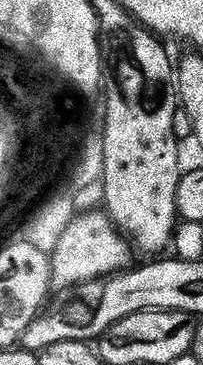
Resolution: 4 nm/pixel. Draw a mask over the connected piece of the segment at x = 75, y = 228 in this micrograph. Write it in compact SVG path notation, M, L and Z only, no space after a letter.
M95 207L77 212L64 223L58 236L60 238L57 239L56 246L50 249L51 284L53 286L80 285L83 281L92 280L95 282L97 279L111 275L129 264L129 238L117 229L107 212L101 211L99 208Z

